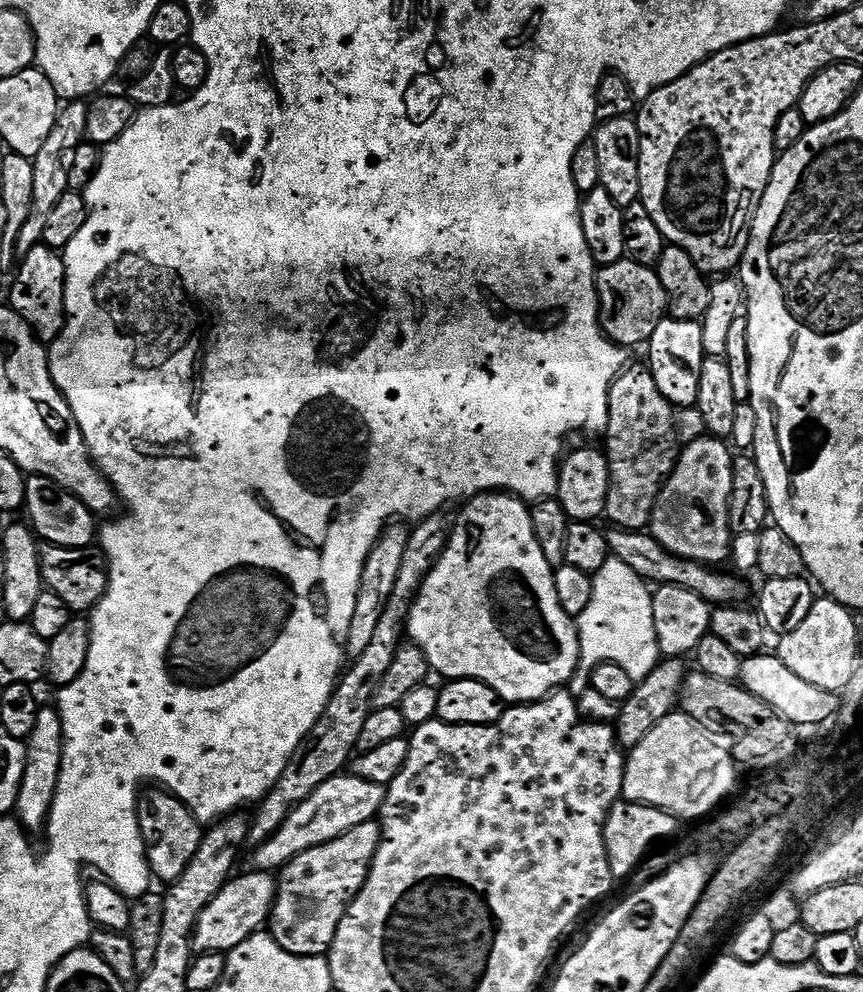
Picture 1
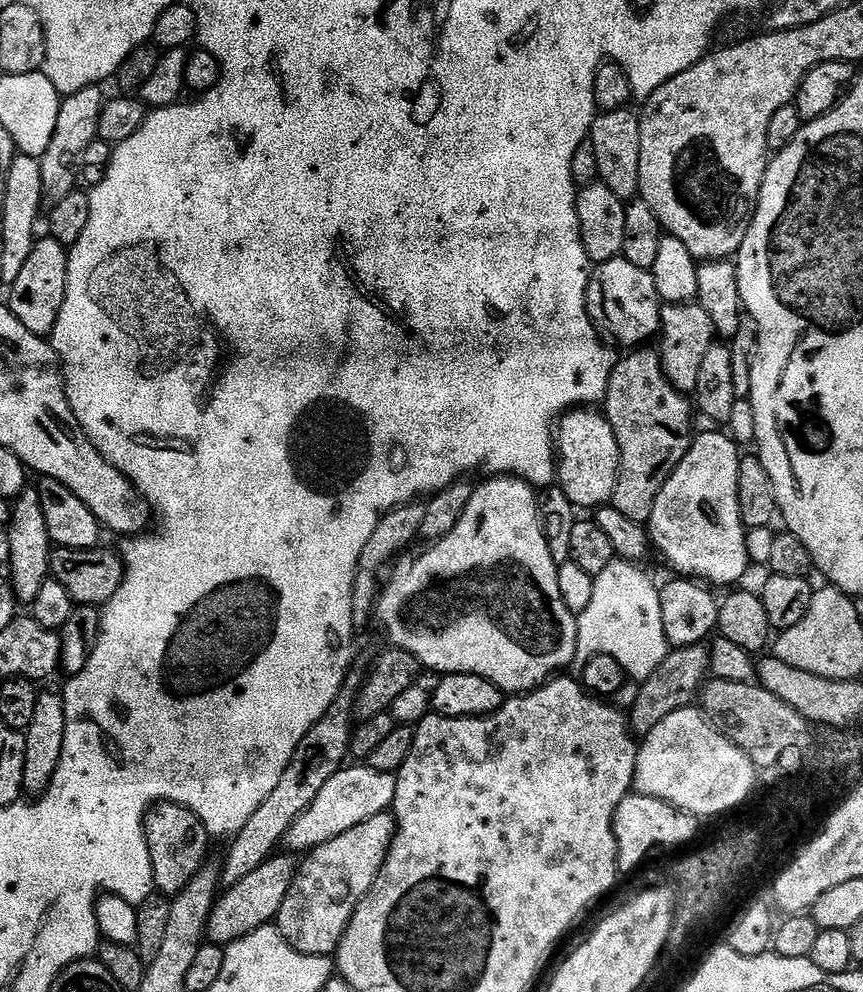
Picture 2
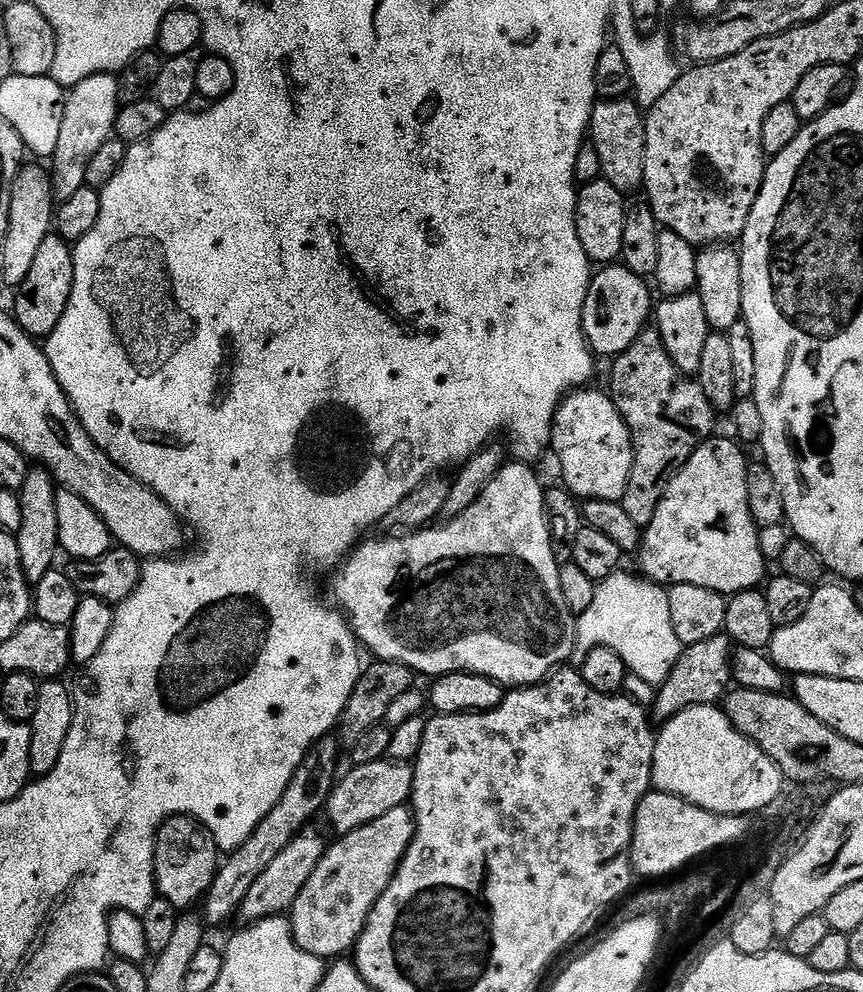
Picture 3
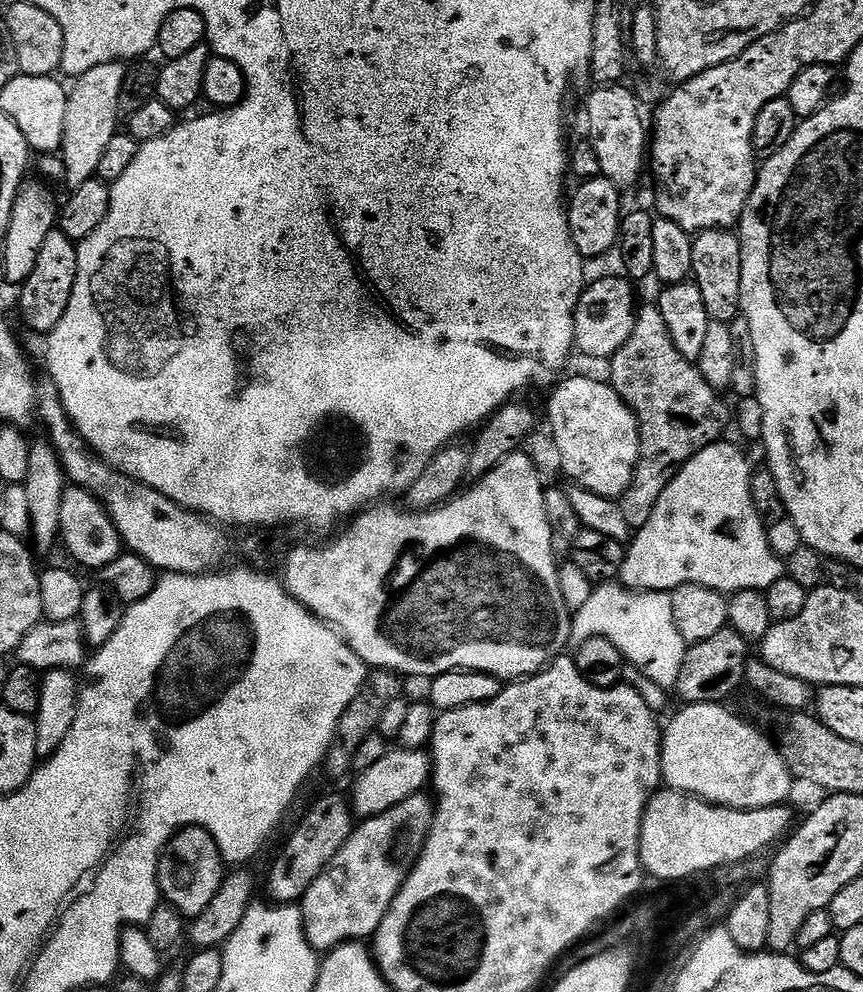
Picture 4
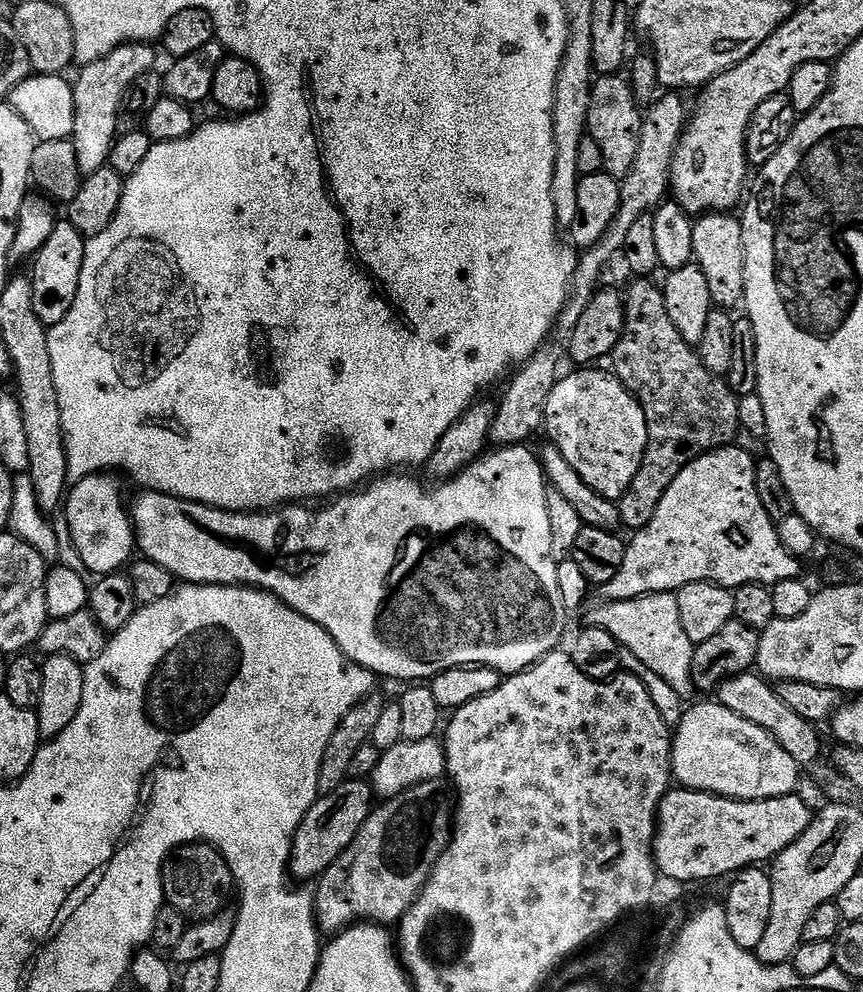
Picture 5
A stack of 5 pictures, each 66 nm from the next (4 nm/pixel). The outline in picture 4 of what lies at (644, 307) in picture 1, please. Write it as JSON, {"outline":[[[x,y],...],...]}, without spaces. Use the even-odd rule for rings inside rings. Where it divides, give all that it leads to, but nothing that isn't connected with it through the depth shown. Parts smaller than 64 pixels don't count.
{"outline":[[[623,275],[620,276],[604,276],[601,280],[594,281],[593,284],[591,281],[585,287],[576,307],[575,351],[589,356],[592,360],[607,361],[618,350],[622,350],[630,334],[634,334],[634,322],[638,311],[636,292],[632,289],[633,281]]]}

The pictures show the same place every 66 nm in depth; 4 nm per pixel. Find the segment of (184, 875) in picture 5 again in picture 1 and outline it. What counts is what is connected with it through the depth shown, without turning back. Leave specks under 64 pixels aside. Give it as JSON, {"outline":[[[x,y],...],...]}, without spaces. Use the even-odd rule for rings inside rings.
{"outline":[[[152,786],[141,791],[136,802],[136,817],[144,839],[144,853],[148,856],[148,868],[157,881],[171,882],[180,877],[182,870],[190,866],[190,858],[198,852],[205,829],[191,810],[171,792]]]}

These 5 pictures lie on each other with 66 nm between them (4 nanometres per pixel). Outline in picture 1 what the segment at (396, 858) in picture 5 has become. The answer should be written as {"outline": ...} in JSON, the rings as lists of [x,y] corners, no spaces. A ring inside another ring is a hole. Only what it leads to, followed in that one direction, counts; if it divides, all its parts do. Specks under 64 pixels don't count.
{"outline":[[[376,820],[362,822],[354,830],[346,830],[338,838],[306,854],[298,854],[288,865],[280,869],[276,881],[276,901],[272,904],[270,934],[286,950],[295,956],[327,957],[332,949],[334,934],[338,934],[338,922],[362,890],[372,865],[374,854],[380,845],[381,827]]]}

